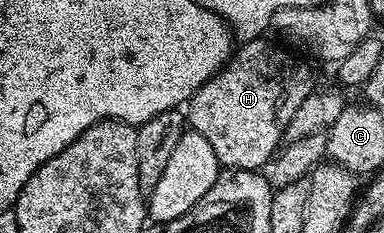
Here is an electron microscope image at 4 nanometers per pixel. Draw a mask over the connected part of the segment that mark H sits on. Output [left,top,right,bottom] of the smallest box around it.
[186,36,314,170]

